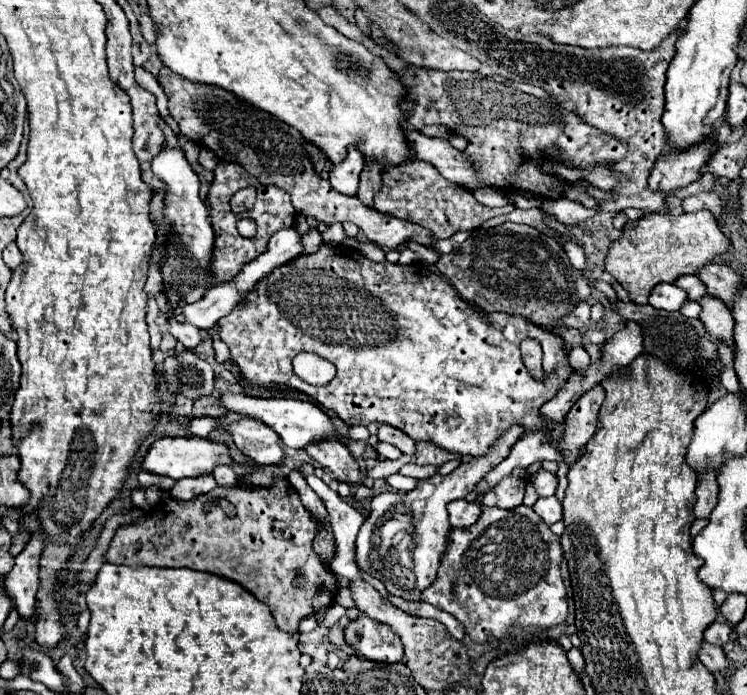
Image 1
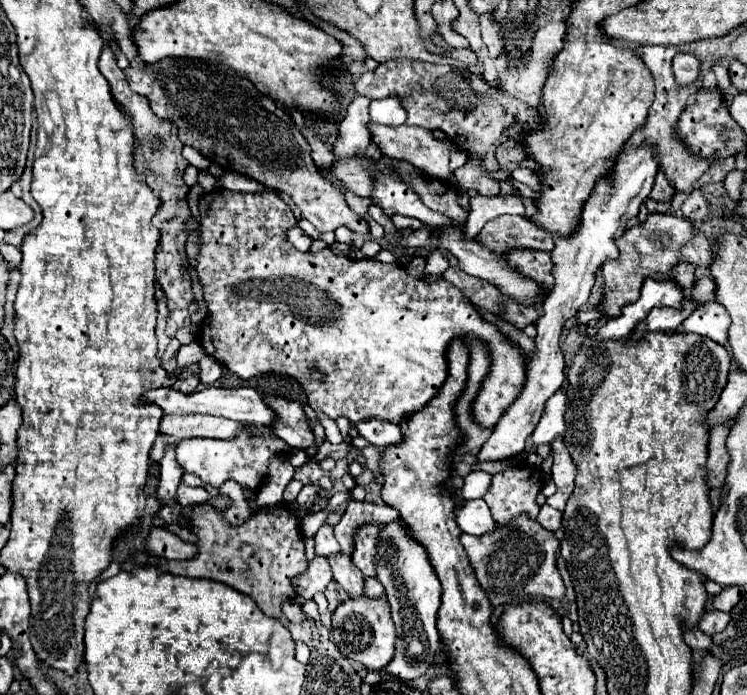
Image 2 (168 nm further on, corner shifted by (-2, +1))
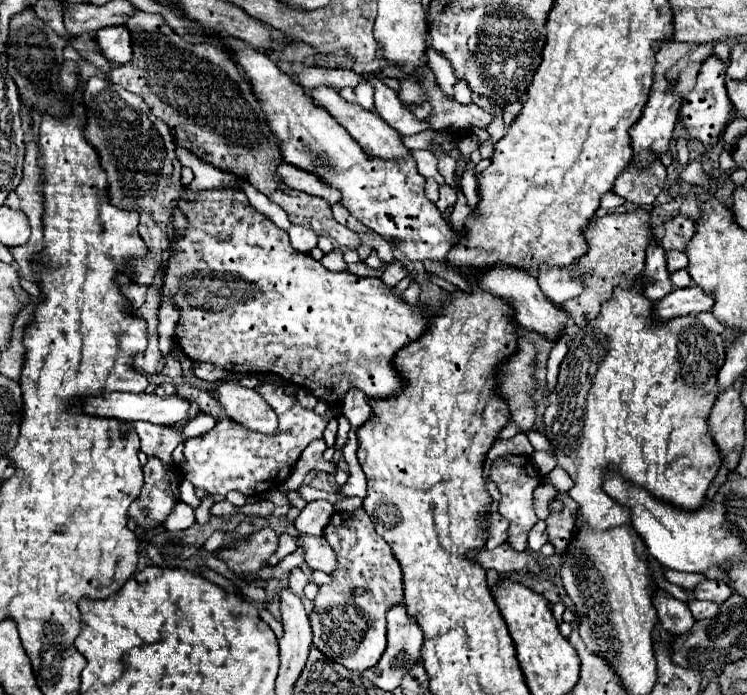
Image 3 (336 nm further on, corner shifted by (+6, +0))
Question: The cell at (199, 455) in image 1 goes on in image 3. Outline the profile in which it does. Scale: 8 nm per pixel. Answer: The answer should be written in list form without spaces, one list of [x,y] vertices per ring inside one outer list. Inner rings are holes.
[[[267,382],[257,386],[255,390],[271,408],[275,408],[275,414],[279,418],[277,436],[265,436],[247,430],[245,426],[229,418],[221,418],[217,420],[217,426],[209,430],[209,434],[185,440],[185,464],[181,466],[181,470],[195,488],[205,488],[221,496],[225,496],[229,490],[237,490],[245,496],[259,496],[263,492],[279,488],[289,478],[305,446],[317,438],[323,438],[327,422],[341,412],[341,406],[337,404],[329,406],[325,416],[319,416],[313,410],[303,408],[295,396],[287,396],[285,386]]]

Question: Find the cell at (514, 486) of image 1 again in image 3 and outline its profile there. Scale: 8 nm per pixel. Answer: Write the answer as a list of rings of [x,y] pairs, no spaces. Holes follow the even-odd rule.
[[[507,454],[507,456],[499,456],[491,462],[489,480],[495,482],[499,492],[501,492],[499,514],[509,522],[509,544],[513,546],[513,550],[523,552],[527,548],[527,534],[535,526],[535,522],[539,520],[535,514],[535,508],[533,508],[533,492],[539,486],[541,476],[533,466],[531,456]]]

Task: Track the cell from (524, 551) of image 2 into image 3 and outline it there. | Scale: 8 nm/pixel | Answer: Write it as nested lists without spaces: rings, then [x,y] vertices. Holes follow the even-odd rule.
[[[507,542],[501,544],[501,546],[497,546],[497,548],[493,548],[493,550],[483,548],[473,558],[485,570],[493,568],[499,574],[507,574],[507,572],[515,572],[515,570],[519,570],[519,572],[521,570],[531,570],[535,574],[539,572],[539,566],[537,566],[537,562],[533,560],[531,554],[527,554],[527,552],[515,552]]]

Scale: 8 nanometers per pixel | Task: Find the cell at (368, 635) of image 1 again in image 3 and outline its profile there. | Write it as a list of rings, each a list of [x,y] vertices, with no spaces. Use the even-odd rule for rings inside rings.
[[[357,508],[353,512],[335,512],[323,532],[325,540],[337,554],[337,568],[331,582],[319,586],[313,614],[309,616],[313,628],[313,646],[327,654],[333,662],[363,672],[381,658],[385,638],[385,612],[403,604],[401,566],[391,552],[391,546],[375,532],[371,518]],[[353,586],[363,586],[363,594],[355,596]]]

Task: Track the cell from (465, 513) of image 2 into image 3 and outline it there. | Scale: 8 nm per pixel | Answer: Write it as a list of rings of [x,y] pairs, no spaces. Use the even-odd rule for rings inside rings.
[[[501,514],[497,516],[489,516],[489,534],[487,534],[487,542],[485,542],[485,548],[491,550],[491,548],[497,548],[499,544],[507,542],[507,522],[505,518],[501,518]]]

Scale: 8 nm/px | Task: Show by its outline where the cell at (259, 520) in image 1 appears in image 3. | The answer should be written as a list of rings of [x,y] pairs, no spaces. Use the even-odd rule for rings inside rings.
[[[263,528],[249,536],[249,540],[241,540],[235,548],[227,548],[219,552],[219,558],[239,576],[247,572],[257,572],[265,566],[265,560],[275,552],[279,544],[279,536],[271,528]]]

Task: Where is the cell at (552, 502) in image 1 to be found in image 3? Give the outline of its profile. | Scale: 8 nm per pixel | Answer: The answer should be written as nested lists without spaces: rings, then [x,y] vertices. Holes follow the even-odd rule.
[[[537,522],[531,532],[529,532],[529,540],[527,540],[527,550],[531,552],[539,552],[539,548],[547,542],[547,528],[545,528],[545,522]]]

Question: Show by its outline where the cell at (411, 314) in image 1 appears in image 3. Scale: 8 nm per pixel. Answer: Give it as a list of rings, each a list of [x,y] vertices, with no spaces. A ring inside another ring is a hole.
[[[189,188],[181,190],[181,198],[177,200],[177,208],[185,214],[187,218],[187,228],[185,232],[173,242],[173,252],[169,258],[169,264],[163,272],[163,286],[161,286],[161,298],[169,298],[177,308],[179,308],[179,322],[177,322],[177,332],[175,332],[175,342],[181,346],[187,358],[191,360],[203,360],[203,362],[215,362],[223,366],[231,374],[255,374],[255,372],[273,372],[285,378],[287,382],[299,384],[301,388],[307,388],[315,394],[317,400],[327,402],[329,406],[339,404],[343,396],[347,394],[349,388],[359,388],[367,394],[367,398],[387,398],[395,392],[401,390],[403,380],[393,368],[391,360],[393,354],[401,348],[407,346],[409,342],[417,340],[427,324],[429,316],[423,312],[421,304],[407,304],[401,300],[401,296],[393,294],[389,286],[385,286],[379,278],[361,278],[351,272],[331,272],[327,270],[321,262],[313,260],[309,254],[295,252],[291,248],[287,232],[277,228],[269,218],[259,214],[247,200],[245,192],[241,188],[219,188],[219,190],[201,190],[193,192]]]

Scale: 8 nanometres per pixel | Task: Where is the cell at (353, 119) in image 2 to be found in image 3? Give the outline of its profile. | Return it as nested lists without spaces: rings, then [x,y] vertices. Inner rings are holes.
[[[361,80],[359,86],[355,86],[355,88],[341,90],[339,94],[349,102],[357,102],[367,110],[373,110],[373,84],[365,82],[365,80]]]

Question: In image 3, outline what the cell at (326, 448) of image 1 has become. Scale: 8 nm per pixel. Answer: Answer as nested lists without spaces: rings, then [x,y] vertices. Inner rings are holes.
[[[229,380],[221,382],[213,394],[231,420],[261,434],[275,434],[277,414],[273,414],[271,406],[255,390],[243,388],[237,380]]]

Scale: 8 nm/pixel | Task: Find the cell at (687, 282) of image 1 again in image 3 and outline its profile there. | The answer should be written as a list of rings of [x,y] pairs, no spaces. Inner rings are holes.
[[[669,250],[667,252],[667,270],[675,272],[681,268],[687,268],[687,254],[681,250]]]

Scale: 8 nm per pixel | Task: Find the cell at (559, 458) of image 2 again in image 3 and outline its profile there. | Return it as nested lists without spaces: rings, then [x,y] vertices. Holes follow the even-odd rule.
[[[571,498],[565,500],[565,510],[559,514],[549,514],[547,518],[547,532],[549,532],[549,544],[555,548],[557,554],[565,554],[567,546],[573,540],[573,534],[577,530],[575,524],[575,512],[579,510],[577,502]]]

